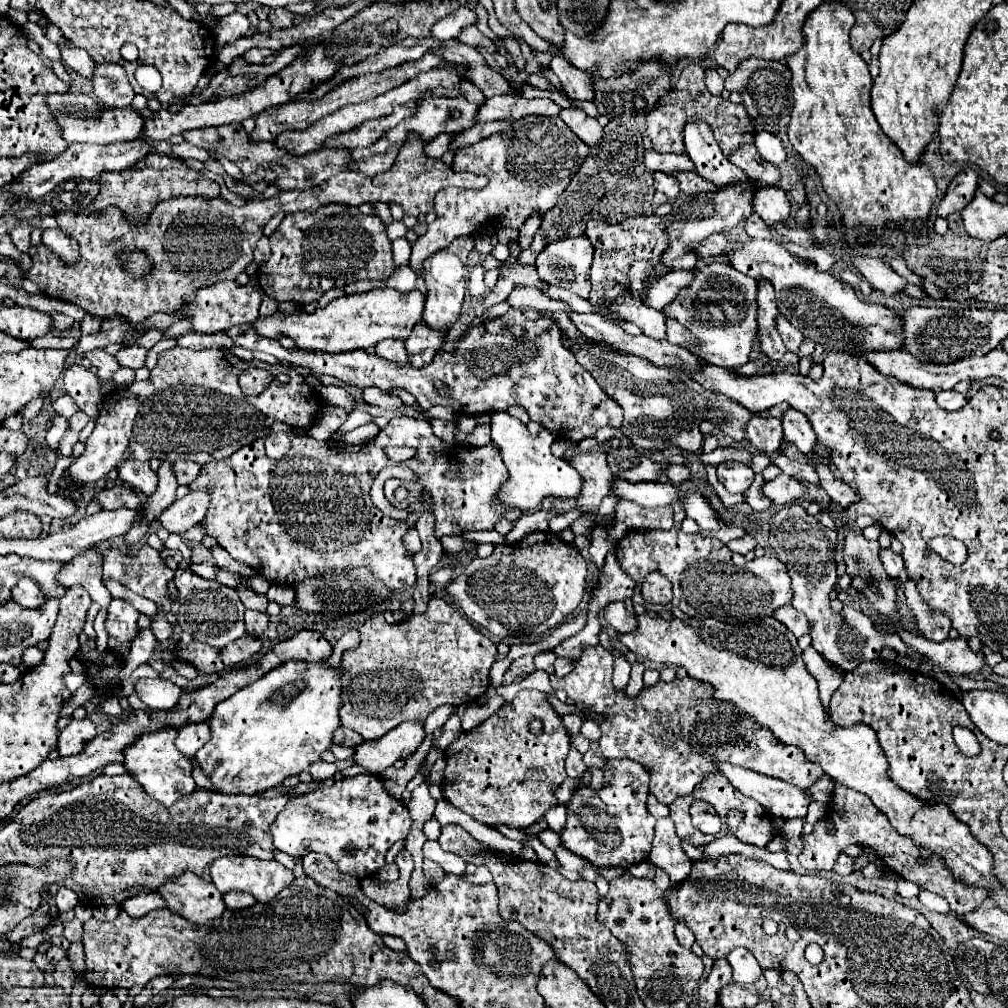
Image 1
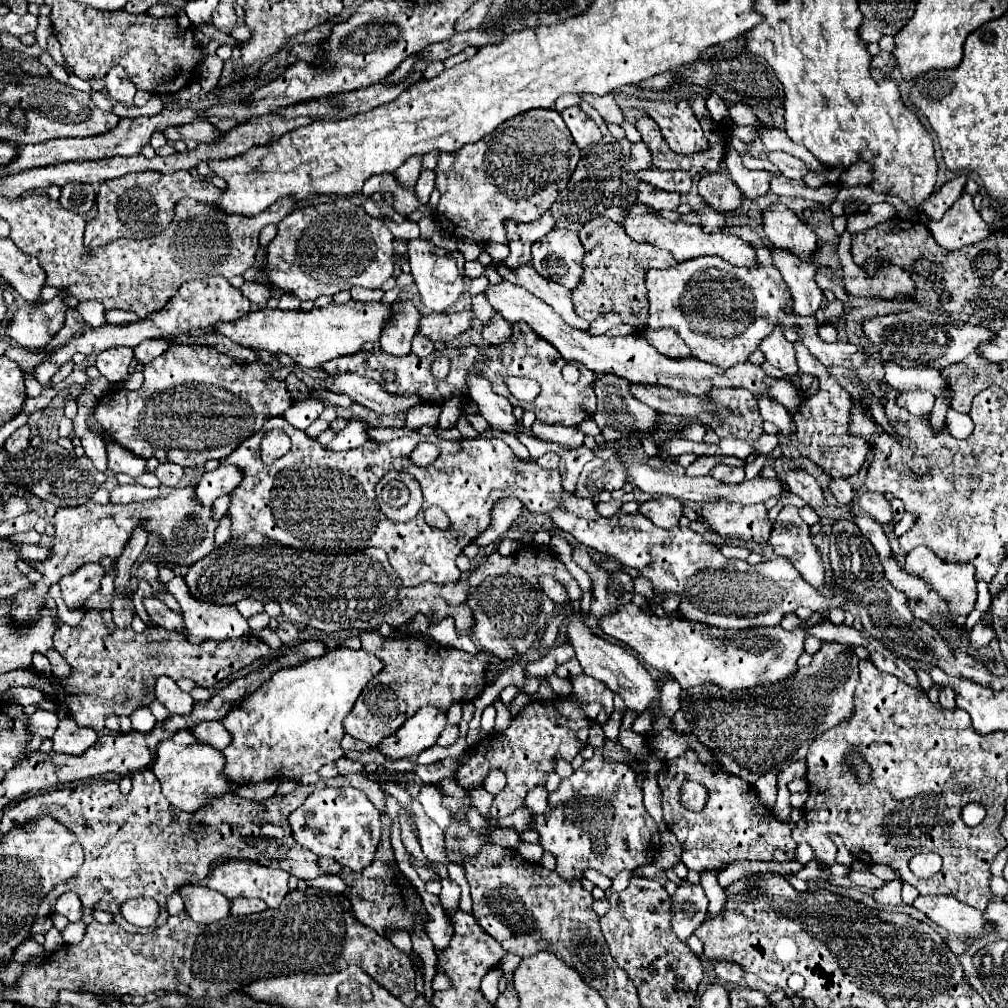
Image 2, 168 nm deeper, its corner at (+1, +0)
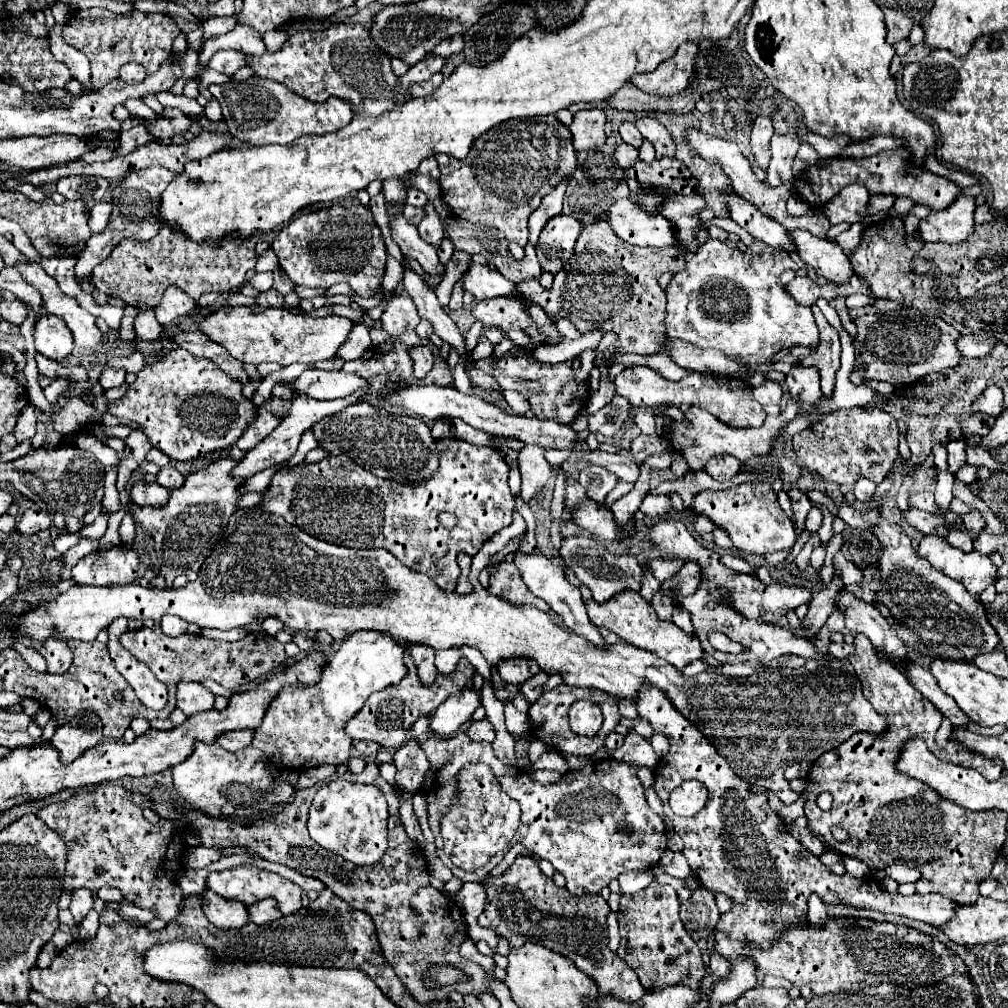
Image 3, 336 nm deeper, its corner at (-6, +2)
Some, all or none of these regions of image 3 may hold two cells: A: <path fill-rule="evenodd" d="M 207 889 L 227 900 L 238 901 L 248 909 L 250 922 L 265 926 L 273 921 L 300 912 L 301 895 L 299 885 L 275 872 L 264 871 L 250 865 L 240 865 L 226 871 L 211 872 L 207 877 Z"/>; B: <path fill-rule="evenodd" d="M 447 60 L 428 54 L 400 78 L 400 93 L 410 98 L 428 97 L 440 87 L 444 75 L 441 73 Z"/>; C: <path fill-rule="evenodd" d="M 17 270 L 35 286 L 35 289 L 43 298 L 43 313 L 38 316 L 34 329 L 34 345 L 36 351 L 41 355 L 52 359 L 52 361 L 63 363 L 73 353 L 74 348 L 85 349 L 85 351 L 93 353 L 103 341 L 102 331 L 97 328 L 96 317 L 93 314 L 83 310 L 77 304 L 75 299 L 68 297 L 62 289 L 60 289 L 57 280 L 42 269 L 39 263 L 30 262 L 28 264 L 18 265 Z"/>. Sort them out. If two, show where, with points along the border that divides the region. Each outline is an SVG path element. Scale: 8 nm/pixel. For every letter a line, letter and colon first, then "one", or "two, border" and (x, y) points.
A: two, border (247, 906), (262, 898), (269, 897), (276, 902), (277, 908), (282, 915)
B: two, border (440, 72), (435, 72), (425, 80), (411, 83), (407, 87), (408, 93)
C: two, border (43, 313), (56, 315), (63, 321), (72, 334), (75, 347)

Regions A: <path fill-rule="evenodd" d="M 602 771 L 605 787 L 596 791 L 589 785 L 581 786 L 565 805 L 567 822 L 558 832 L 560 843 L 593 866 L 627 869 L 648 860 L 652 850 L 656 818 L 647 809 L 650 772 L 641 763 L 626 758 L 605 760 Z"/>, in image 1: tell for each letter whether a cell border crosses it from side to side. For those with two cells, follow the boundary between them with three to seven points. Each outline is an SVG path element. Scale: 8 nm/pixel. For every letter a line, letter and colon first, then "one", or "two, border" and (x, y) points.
A: one

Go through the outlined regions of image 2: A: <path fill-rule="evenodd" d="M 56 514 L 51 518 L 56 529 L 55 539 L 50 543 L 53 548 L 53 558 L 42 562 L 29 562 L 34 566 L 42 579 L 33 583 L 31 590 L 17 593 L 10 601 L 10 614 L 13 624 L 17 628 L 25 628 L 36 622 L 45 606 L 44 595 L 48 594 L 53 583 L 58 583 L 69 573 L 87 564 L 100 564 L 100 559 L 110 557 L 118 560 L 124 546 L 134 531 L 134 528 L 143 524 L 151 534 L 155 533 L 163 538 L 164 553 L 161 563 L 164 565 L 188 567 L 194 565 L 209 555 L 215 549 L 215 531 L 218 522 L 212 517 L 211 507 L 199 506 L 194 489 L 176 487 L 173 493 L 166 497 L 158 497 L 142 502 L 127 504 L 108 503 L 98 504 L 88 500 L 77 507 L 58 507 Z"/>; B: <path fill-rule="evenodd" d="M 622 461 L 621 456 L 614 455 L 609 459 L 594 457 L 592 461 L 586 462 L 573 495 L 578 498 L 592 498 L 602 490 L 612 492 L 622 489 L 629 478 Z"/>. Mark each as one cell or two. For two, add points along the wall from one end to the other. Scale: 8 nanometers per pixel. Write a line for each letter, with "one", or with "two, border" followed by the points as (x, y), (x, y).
A: one
B: one

